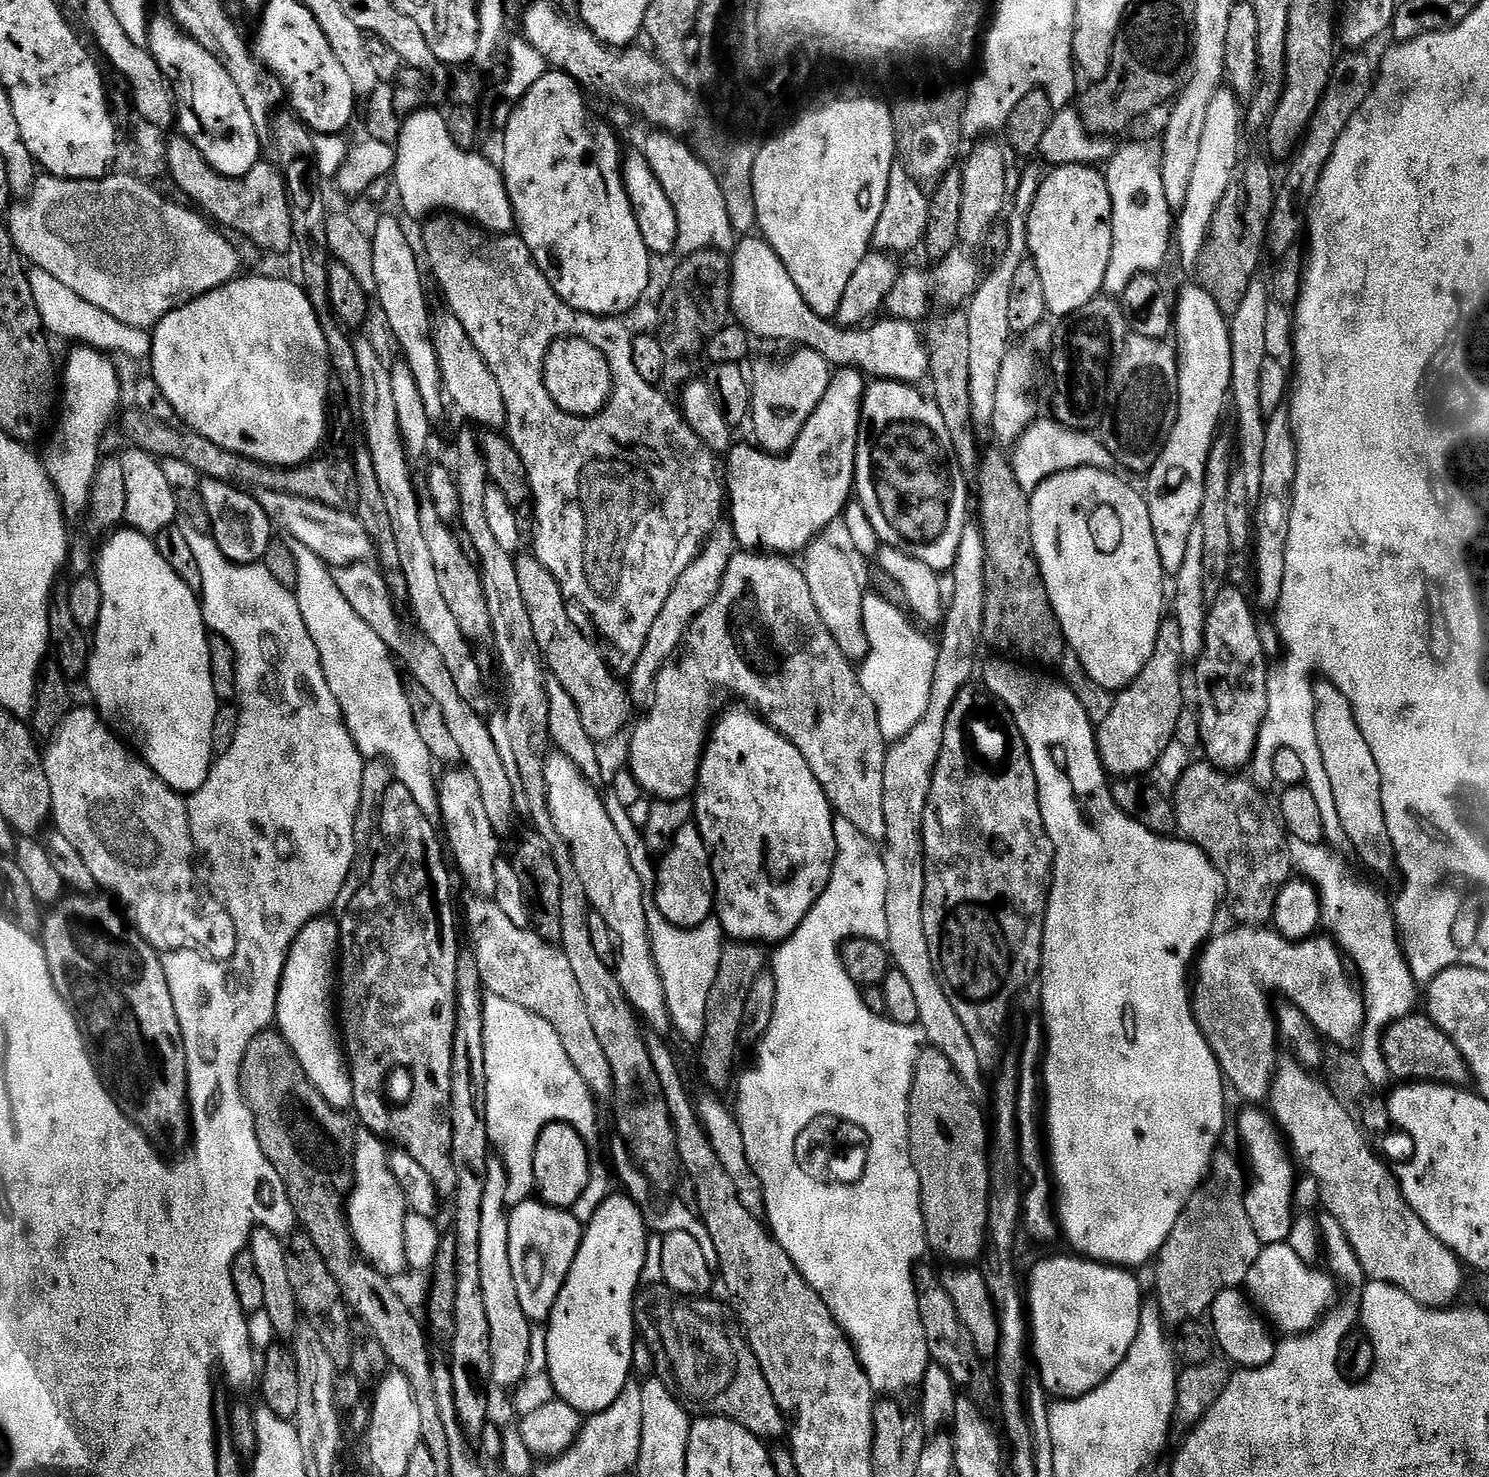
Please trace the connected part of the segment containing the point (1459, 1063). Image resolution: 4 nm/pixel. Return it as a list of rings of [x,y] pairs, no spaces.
[[[1413,1014],[1390,1025],[1382,1038],[1382,1054],[1389,1077],[1396,1082],[1464,1086],[1470,1080],[1466,1058],[1462,1058],[1452,1037],[1446,1035],[1426,1014]]]

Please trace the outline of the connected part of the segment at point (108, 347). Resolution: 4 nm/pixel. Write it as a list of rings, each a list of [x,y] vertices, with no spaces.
[[[32,268],[28,274],[30,290],[34,290],[34,302],[38,302],[38,314],[42,314],[45,329],[53,337],[61,336],[64,340],[76,340],[77,345],[96,348],[105,354],[113,354],[118,350],[124,352],[152,351],[152,332],[134,326],[126,326],[126,322],[118,322],[118,318],[110,318],[106,310],[98,310],[98,306],[90,306],[74,290],[69,290],[54,278],[54,274],[46,274],[46,270]]]

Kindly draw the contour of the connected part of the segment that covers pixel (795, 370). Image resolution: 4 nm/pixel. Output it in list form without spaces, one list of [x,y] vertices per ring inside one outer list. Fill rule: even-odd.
[[[808,348],[793,352],[796,353],[785,360],[760,360],[752,370],[750,368],[750,425],[752,424],[752,432],[756,435],[755,443],[773,454],[783,454],[792,449],[798,434],[802,434],[802,426],[806,426],[818,402],[822,402],[834,371],[833,365],[828,364],[822,354]]]

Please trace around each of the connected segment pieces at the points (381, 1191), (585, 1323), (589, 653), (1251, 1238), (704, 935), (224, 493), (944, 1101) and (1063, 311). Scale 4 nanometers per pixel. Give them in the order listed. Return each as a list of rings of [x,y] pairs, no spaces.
[[[360,1130],[356,1133],[356,1171],[352,1194],[348,1198],[348,1224],[352,1228],[352,1237],[362,1255],[374,1265],[392,1264],[396,1272],[408,1268],[406,1258],[406,1238],[404,1227],[410,1215],[408,1200],[394,1178],[388,1165],[389,1149],[384,1149],[385,1141],[375,1132]]]
[[[610,1194],[598,1207],[597,1213],[584,1228],[584,1236],[580,1240],[580,1249],[574,1258],[574,1266],[570,1266],[570,1274],[566,1278],[566,1282],[562,1286],[562,1290],[558,1294],[558,1298],[554,1302],[554,1310],[550,1314],[550,1318],[546,1322],[548,1337],[546,1338],[546,1354],[548,1355],[547,1373],[554,1382],[554,1390],[557,1397],[568,1403],[570,1407],[581,1414],[593,1414],[605,1411],[616,1398],[621,1394],[623,1387],[626,1386],[632,1372],[632,1335],[637,1335],[636,1327],[636,1298],[638,1289],[641,1287],[640,1275],[644,1272],[644,1263],[648,1260],[648,1239],[650,1233],[642,1210],[636,1205],[629,1196],[623,1194]]]
[[[534,554],[524,555],[515,557],[518,586],[522,590],[522,602],[526,602],[526,611],[530,613],[530,626],[534,626],[534,638],[540,647],[541,657],[551,679],[562,682],[566,694],[574,698],[574,706],[578,706],[578,715],[582,718],[586,734],[590,734],[597,745],[604,746],[607,740],[614,739],[624,727],[629,727],[633,719],[633,701],[625,685],[624,688],[620,685],[623,683],[609,668],[605,653],[599,652],[584,637],[583,630],[572,621],[568,613],[569,601],[554,574],[550,574],[550,570],[542,566]]]
[[[1218,1150],[1212,1155],[1212,1165],[1204,1177],[1203,1184],[1196,1189],[1190,1202],[1182,1210],[1178,1222],[1174,1222],[1174,1230],[1170,1230],[1170,1238],[1162,1246],[1154,1263],[1157,1270],[1157,1288],[1154,1298],[1159,1301],[1164,1312],[1165,1321],[1169,1325],[1181,1326],[1188,1321],[1199,1321],[1208,1312],[1213,1311],[1216,1296],[1227,1288],[1240,1288],[1247,1281],[1254,1262],[1260,1257],[1261,1243],[1258,1234],[1254,1234],[1254,1226],[1250,1223],[1250,1214],[1246,1214],[1246,1172],[1236,1161],[1232,1152]]]
[[[648,882],[642,886],[642,903],[646,906],[652,953],[658,966],[658,974],[662,978],[671,1027],[680,1031],[682,1039],[699,1041],[704,1031],[706,996],[714,982],[714,974],[718,974],[722,947],[720,922],[713,918],[696,928],[679,928],[666,922],[656,905],[653,885]]]
[[[207,478],[201,479],[198,491],[210,514],[211,539],[216,539],[216,548],[228,559],[227,563],[232,566],[261,563],[272,544],[274,527],[255,495],[243,487],[228,484],[225,480]]]
[[[925,1047],[920,1053],[908,1103],[908,1137],[914,1170],[918,1170],[920,1205],[924,1215],[924,1233],[928,1236],[929,1249],[956,1266],[972,1266],[985,1255],[988,1243],[988,1142],[990,1124],[976,1105],[977,1097],[958,1078],[950,1058],[936,1048]]]
[[[1075,164],[1065,168],[1052,168],[1051,171],[1041,179],[1040,189],[1034,198],[1034,206],[1028,215],[1028,251],[1030,259],[1038,266],[1038,274],[1042,274],[1042,287],[1046,293],[1046,306],[1049,313],[1056,318],[1063,318],[1074,314],[1074,310],[1082,310],[1086,302],[1090,302],[1095,296],[1104,292],[1104,279],[1106,270],[1110,266],[1110,254],[1112,253],[1112,199],[1105,173],[1099,167],[1089,166],[1087,164]]]

